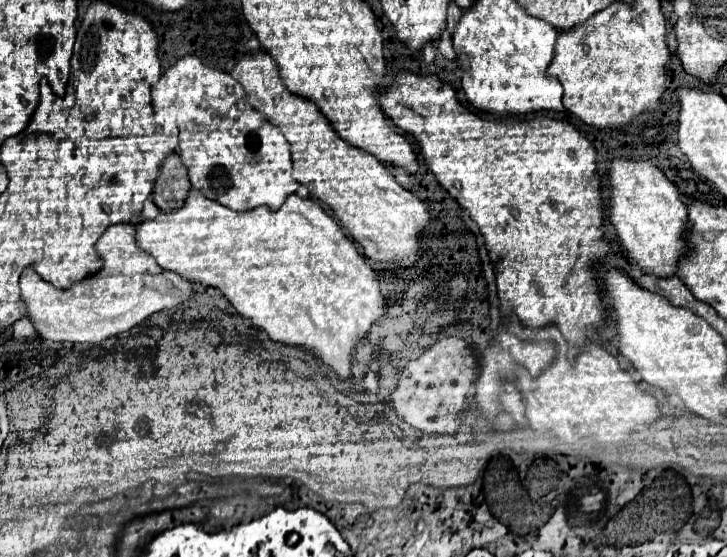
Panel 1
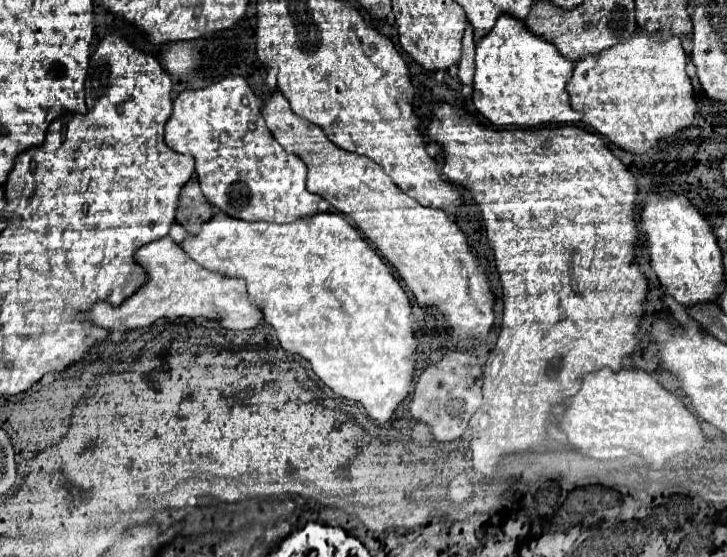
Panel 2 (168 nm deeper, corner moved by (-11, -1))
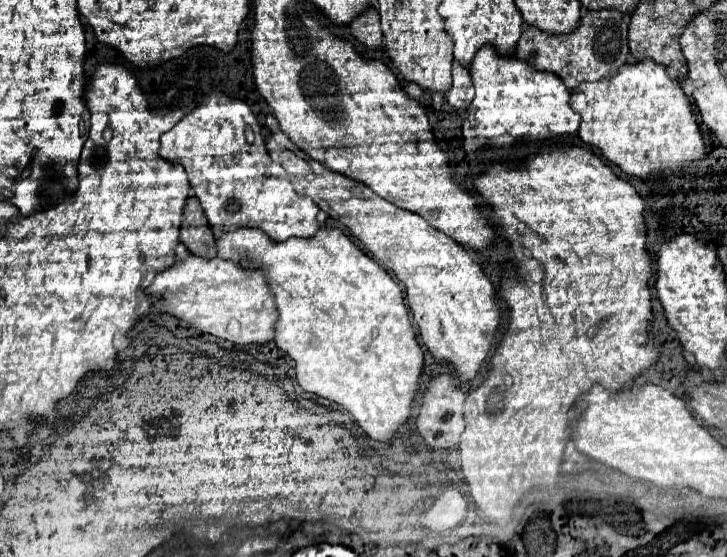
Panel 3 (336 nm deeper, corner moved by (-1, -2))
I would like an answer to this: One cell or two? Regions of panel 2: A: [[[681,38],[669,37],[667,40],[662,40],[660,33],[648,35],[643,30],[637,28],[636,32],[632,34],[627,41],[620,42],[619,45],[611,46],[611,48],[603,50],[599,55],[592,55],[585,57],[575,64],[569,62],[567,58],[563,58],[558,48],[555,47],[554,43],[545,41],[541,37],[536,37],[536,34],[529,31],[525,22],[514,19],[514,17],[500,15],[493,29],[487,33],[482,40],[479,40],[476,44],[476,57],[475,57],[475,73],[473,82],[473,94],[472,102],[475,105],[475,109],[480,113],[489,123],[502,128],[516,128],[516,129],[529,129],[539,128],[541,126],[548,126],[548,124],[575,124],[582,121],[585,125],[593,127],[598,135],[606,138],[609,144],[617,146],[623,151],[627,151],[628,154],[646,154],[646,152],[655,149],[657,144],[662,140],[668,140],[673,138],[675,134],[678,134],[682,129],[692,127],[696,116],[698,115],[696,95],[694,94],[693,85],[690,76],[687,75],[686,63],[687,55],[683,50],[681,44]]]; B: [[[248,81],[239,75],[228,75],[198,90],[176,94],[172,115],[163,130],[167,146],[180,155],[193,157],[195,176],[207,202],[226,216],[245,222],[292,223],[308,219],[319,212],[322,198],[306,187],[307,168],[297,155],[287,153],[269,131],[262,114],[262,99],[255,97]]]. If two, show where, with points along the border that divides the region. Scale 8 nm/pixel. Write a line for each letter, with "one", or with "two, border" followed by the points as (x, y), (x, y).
A: two, border (574, 64), (570, 80), (567, 84), (567, 91), (570, 106), (581, 113), (581, 120)
B: one

